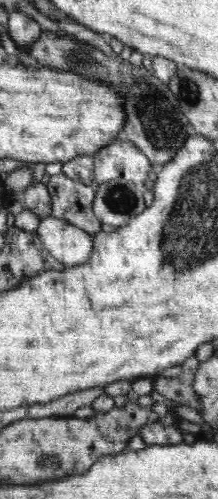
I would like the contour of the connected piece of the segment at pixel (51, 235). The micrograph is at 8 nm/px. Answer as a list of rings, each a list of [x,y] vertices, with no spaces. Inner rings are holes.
[[[50,215],[41,220],[36,233],[46,251],[65,266],[78,266],[92,253],[92,236],[82,229]]]

